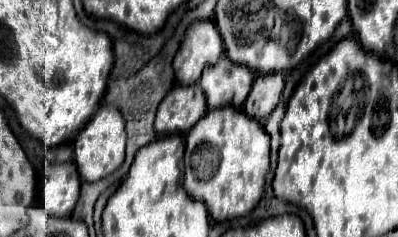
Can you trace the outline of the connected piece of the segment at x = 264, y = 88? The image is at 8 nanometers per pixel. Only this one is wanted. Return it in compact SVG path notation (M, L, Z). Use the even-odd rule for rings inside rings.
M283 74L257 76L253 82L253 88L243 104L243 112L247 116L253 116L259 122L267 120L269 114L275 110L279 98L281 98L281 92L283 92Z

